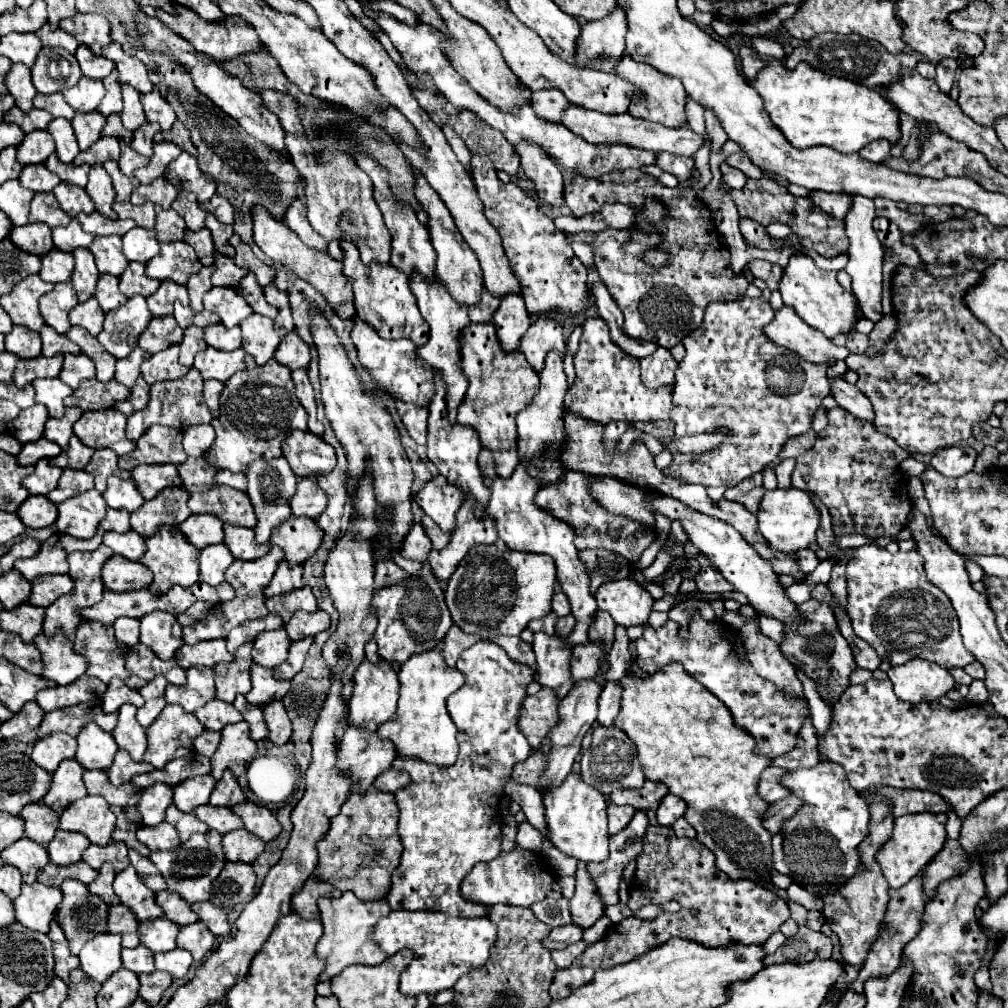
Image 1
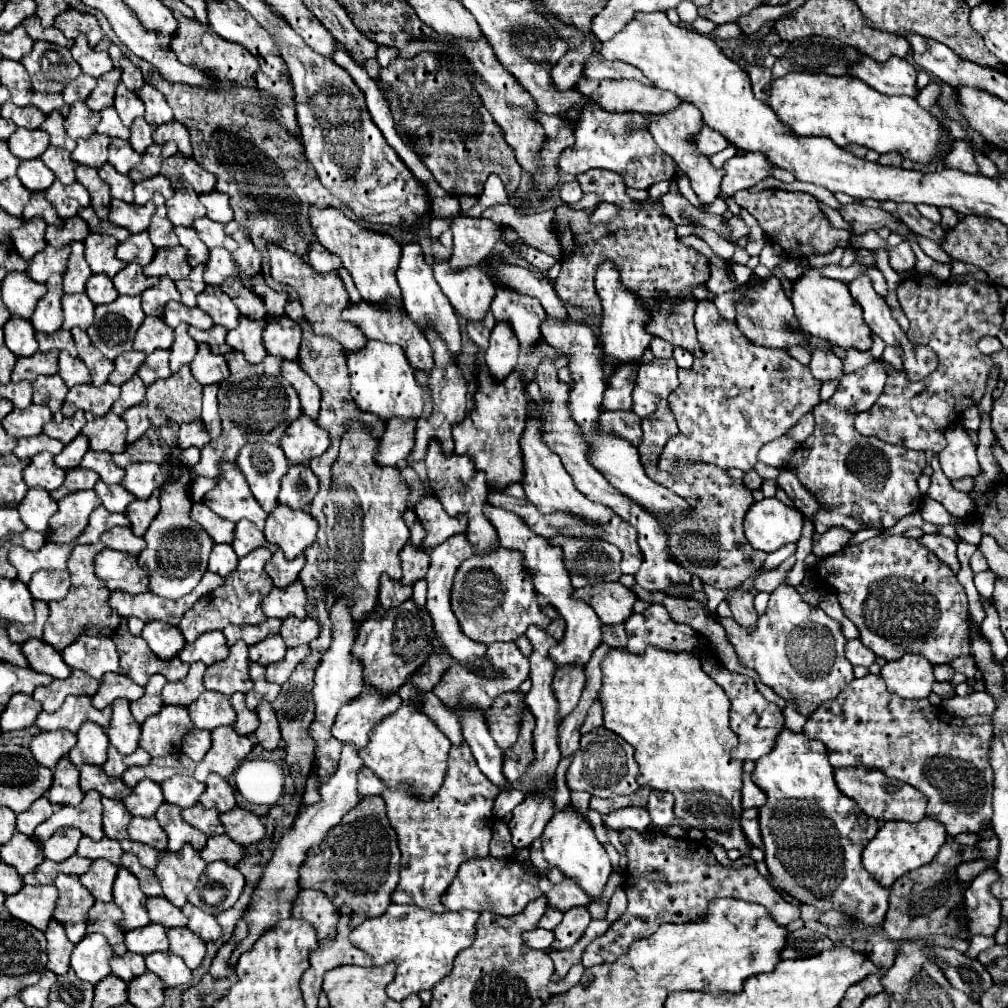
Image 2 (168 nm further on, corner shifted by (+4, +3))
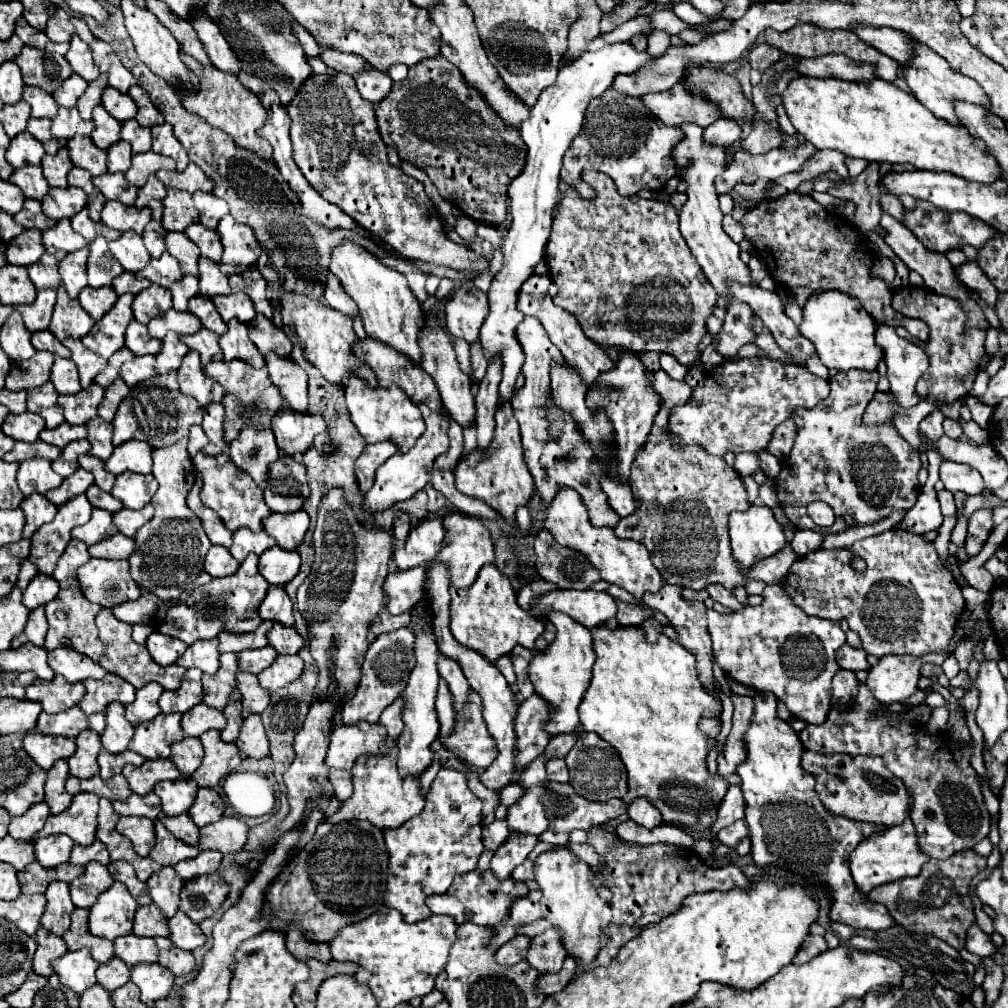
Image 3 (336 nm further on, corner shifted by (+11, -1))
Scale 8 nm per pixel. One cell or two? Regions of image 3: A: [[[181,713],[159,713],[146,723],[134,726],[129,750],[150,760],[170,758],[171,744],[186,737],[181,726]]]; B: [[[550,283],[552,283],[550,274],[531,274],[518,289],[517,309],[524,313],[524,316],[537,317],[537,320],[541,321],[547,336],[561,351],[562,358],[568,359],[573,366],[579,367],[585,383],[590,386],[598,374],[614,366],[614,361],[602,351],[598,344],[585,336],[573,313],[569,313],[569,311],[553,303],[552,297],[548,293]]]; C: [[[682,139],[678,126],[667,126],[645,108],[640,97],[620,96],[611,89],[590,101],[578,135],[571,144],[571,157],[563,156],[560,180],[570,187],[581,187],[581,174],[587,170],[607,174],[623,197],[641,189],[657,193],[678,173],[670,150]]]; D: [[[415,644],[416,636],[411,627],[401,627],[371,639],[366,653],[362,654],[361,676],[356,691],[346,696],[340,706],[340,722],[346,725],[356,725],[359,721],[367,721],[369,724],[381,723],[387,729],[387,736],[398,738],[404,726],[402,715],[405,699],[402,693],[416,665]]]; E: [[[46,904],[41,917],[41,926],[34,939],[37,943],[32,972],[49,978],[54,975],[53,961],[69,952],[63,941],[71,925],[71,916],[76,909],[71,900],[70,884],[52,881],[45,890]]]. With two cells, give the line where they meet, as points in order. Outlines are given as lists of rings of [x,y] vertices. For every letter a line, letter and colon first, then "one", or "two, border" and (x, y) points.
A: one
B: one
C: one
D: two, border (401, 696), (399, 695), (380, 714), (378, 722)
E: two, border (41, 926), (52, 932), (62, 938)

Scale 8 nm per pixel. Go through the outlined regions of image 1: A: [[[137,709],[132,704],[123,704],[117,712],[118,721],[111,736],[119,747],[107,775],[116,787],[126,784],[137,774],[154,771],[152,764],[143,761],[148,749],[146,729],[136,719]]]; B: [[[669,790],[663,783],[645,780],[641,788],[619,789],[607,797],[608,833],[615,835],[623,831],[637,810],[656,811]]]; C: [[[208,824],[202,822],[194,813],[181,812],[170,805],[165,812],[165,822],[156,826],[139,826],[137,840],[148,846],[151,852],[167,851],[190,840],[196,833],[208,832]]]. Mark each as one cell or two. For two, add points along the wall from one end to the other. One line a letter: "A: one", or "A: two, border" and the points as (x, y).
A: two, border (119, 749), (123, 749), (134, 760), (143, 761)
B: two, border (607, 798), (617, 804), (627, 804), (636, 810)
C: two, border (165, 821), (175, 828), (181, 842)

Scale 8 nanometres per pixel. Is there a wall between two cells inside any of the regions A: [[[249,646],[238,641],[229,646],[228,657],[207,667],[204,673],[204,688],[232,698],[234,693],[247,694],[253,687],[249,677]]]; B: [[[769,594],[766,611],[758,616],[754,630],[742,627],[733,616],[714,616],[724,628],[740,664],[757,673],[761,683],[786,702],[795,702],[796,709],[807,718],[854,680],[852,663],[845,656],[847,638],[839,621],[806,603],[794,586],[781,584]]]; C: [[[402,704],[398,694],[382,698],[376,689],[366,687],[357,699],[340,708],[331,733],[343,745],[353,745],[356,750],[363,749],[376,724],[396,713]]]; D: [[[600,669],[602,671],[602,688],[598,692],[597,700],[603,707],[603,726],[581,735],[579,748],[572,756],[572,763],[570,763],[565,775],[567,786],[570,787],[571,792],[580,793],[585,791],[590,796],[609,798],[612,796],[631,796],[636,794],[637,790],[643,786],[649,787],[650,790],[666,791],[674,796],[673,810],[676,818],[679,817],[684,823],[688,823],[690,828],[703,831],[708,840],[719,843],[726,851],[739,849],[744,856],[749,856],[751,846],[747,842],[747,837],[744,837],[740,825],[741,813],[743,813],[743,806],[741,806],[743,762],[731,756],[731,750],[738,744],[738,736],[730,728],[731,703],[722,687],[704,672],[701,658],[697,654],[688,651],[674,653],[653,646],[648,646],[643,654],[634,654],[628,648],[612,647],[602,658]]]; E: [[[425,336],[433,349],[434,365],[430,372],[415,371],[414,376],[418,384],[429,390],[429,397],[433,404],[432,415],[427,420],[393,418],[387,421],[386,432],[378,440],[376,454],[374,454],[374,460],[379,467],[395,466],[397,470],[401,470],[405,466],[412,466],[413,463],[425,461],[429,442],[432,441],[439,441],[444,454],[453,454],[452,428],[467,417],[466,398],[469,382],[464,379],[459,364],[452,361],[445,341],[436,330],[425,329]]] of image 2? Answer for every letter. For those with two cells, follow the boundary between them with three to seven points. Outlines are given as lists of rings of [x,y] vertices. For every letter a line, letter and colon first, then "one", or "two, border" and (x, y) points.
A: one
B: one
C: one
D: two, border (602, 726), (619, 734), (633, 748), (633, 758), (638, 770), (635, 778), (639, 787)
E: two, border (417, 420), (415, 422), (411, 450), (394, 465)

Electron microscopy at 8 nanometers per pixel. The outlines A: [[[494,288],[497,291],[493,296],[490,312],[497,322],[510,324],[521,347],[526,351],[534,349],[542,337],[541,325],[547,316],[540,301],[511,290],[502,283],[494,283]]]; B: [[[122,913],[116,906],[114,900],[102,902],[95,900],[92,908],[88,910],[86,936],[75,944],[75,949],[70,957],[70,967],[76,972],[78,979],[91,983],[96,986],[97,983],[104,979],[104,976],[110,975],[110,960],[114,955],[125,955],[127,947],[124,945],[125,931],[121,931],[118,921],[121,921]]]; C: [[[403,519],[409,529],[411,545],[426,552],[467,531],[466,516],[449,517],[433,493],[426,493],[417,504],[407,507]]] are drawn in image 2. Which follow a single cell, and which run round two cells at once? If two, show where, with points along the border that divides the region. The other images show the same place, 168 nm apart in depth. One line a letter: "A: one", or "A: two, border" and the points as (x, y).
A: one
B: two, border (87, 934), (99, 932), (107, 940), (114, 954)
C: two, border (412, 506), (425, 533), (420, 547)

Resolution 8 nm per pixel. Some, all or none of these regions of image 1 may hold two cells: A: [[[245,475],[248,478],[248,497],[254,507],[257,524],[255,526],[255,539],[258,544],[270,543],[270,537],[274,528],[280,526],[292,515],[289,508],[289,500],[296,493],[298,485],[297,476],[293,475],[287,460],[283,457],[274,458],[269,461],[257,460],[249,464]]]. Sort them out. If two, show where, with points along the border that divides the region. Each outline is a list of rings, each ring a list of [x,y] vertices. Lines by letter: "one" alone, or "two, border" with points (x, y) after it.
A: one

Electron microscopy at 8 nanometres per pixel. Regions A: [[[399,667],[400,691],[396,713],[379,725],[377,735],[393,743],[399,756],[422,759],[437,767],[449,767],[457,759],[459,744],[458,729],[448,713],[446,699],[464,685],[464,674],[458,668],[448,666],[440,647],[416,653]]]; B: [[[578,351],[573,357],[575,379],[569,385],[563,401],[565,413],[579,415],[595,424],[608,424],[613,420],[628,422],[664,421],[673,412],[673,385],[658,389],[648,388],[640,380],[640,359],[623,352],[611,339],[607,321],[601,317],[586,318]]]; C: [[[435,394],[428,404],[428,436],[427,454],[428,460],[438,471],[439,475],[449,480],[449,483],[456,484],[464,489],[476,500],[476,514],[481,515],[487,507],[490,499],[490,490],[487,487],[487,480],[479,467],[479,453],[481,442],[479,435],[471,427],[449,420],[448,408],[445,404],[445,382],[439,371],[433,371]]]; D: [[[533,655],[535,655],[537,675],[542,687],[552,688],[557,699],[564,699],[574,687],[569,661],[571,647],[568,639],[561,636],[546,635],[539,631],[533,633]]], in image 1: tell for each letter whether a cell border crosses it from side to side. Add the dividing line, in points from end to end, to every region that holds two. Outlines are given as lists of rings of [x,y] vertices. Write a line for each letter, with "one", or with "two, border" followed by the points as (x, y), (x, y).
A: one
B: one
C: one
D: one

